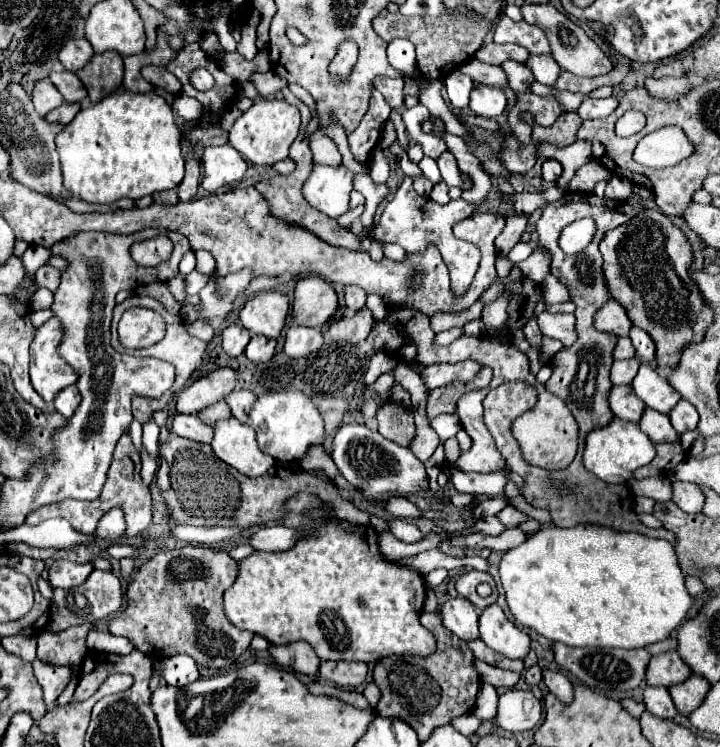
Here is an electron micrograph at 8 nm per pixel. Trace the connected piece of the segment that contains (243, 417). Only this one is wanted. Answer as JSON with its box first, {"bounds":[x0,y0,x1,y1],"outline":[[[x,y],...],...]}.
{"bounds":[224,389,256,423],"outline":[[[236,389],[232,391],[226,399],[224,399],[232,411],[232,417],[236,417],[238,421],[246,423],[248,421],[248,411],[252,407],[252,403],[256,401],[256,395],[252,391],[242,391],[242,389]]]}

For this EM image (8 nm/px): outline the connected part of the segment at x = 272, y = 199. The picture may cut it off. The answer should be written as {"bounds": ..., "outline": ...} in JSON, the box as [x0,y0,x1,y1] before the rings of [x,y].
{"bounds":[254,89,362,249],"outline":[[[282,89],[282,93],[284,93],[284,99],[286,99],[288,103],[296,105],[296,107],[300,109],[300,113],[302,113],[300,135],[298,135],[298,139],[292,143],[290,155],[288,155],[288,157],[290,157],[294,163],[298,163],[298,165],[296,165],[296,169],[294,169],[292,173],[288,173],[288,175],[272,175],[272,177],[260,179],[258,183],[254,183],[254,187],[256,187],[258,193],[268,201],[268,207],[270,207],[270,215],[272,215],[272,217],[282,219],[282,221],[286,221],[286,223],[290,223],[290,225],[302,227],[302,229],[306,229],[306,231],[312,231],[316,237],[320,237],[320,239],[326,241],[328,245],[338,245],[338,247],[348,247],[348,249],[362,249],[362,247],[360,247],[360,239],[358,239],[350,229],[340,227],[340,225],[336,223],[336,219],[332,219],[332,217],[324,215],[322,211],[316,211],[314,207],[308,207],[308,203],[304,203],[304,197],[300,195],[300,183],[304,183],[304,177],[308,177],[308,171],[310,171],[310,167],[312,167],[312,165],[310,165],[310,163],[312,163],[312,151],[310,151],[310,147],[308,147],[310,135],[306,133],[306,125],[308,125],[308,121],[310,121],[310,109],[308,109],[308,105],[304,105],[298,97],[294,97],[294,95],[290,93],[290,89]]]}

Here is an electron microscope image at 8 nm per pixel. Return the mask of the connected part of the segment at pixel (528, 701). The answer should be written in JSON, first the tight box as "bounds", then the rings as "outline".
{"bounds":[494,689,542,731],"outline":[[[510,689],[500,695],[498,701],[498,717],[494,725],[502,727],[504,731],[528,731],[538,725],[542,719],[542,705],[540,699],[532,695],[532,691]]]}

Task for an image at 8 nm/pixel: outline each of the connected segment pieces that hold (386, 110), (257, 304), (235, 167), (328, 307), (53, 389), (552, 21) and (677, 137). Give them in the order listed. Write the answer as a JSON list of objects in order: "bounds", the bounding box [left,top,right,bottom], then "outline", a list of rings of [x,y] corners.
[{"bounds":[348,89,390,165],"outline":[[[374,89],[366,115],[362,117],[360,125],[348,135],[350,151],[354,153],[354,159],[358,163],[368,165],[372,149],[378,147],[378,143],[380,143],[380,131],[382,131],[384,123],[388,121],[388,115],[390,115],[390,105]]]},{"bounds":[238,291,288,339],"outline":[[[262,291],[244,303],[238,313],[240,323],[254,335],[278,339],[288,313],[288,297],[278,291]]]},{"bounds":[202,145,246,193],"outline":[[[230,145],[206,147],[202,157],[202,167],[204,167],[202,187],[208,193],[214,193],[228,183],[240,181],[246,173],[246,161]]]},{"bounds":[292,275,338,327],"outline":[[[310,275],[296,283],[292,317],[304,327],[324,327],[338,309],[338,297],[330,283]]]},{"bounds":[30,317,78,403],"outline":[[[52,317],[36,329],[36,337],[30,345],[30,377],[38,395],[52,403],[52,399],[68,385],[78,381],[78,375],[58,353],[62,341],[62,323]]]},{"bounds":[522,3,612,77],"outline":[[[524,3],[522,17],[524,17],[524,21],[540,27],[546,33],[552,57],[556,59],[556,63],[562,69],[566,69],[578,77],[596,77],[596,75],[604,75],[612,69],[612,59],[594,43],[594,39],[590,39],[580,25],[576,25],[568,15],[558,11],[552,3]]]},{"bounds":[634,125,694,169],"outline":[[[666,125],[644,135],[638,141],[634,149],[634,161],[646,167],[664,169],[678,165],[692,153],[694,145],[688,141],[686,133],[678,125]]]}]

